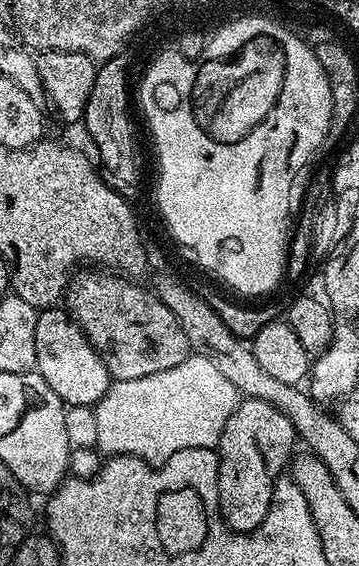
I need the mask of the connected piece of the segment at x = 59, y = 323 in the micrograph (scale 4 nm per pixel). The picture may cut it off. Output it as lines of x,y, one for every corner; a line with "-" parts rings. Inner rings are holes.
52,307
42,310
35,328
35,346
37,359
35,369
57,391
64,406
89,405
94,407
105,395
113,380
111,373
105,367
103,356
89,343
83,333
83,327
63,307

